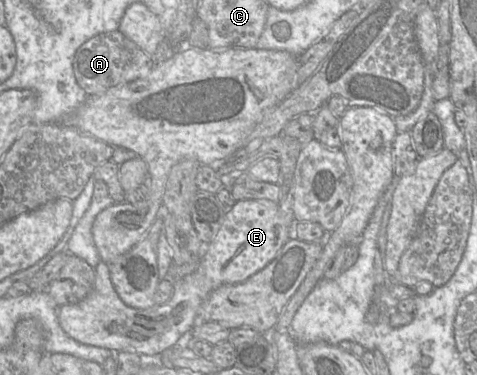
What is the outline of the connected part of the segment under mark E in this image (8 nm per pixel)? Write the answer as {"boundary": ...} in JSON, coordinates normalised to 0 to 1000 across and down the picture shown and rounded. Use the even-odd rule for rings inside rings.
{"boundary":[[[512,531],[495,536],[488,555],[470,576],[468,592],[447,635],[428,659],[413,717],[365,752],[365,779],[356,800],[340,813],[308,824],[266,816],[247,789],[233,749],[226,704],[212,696],[199,712],[199,752],[191,779],[157,811],[138,811],[122,821],[122,856],[128,875],[155,907],[201,925],[224,928],[239,941],[252,936],[283,939],[291,947],[333,947],[365,923],[390,888],[417,859],[419,821],[436,787],[468,757],[505,755],[551,717],[581,680],[595,651],[612,632],[612,600],[602,600],[583,541],[566,533]]]}

